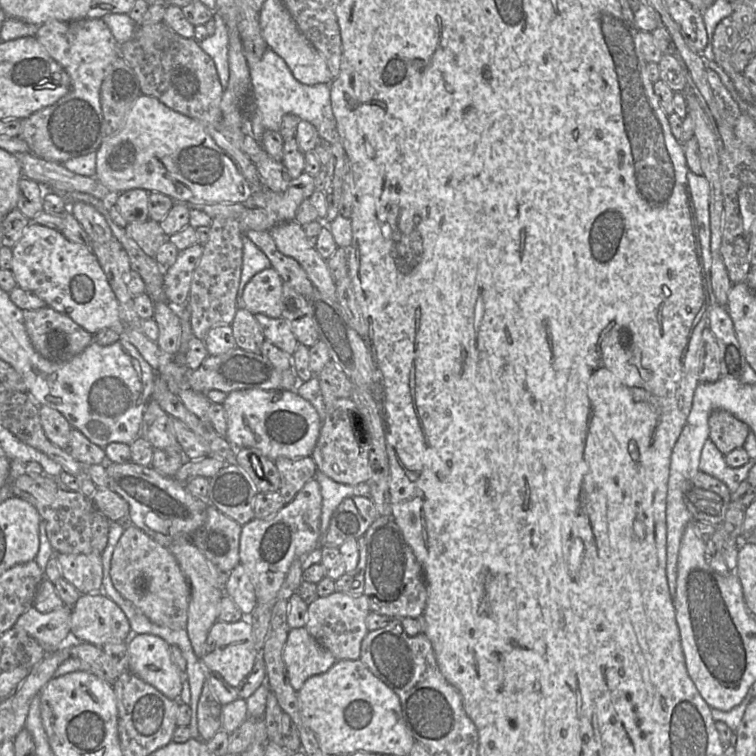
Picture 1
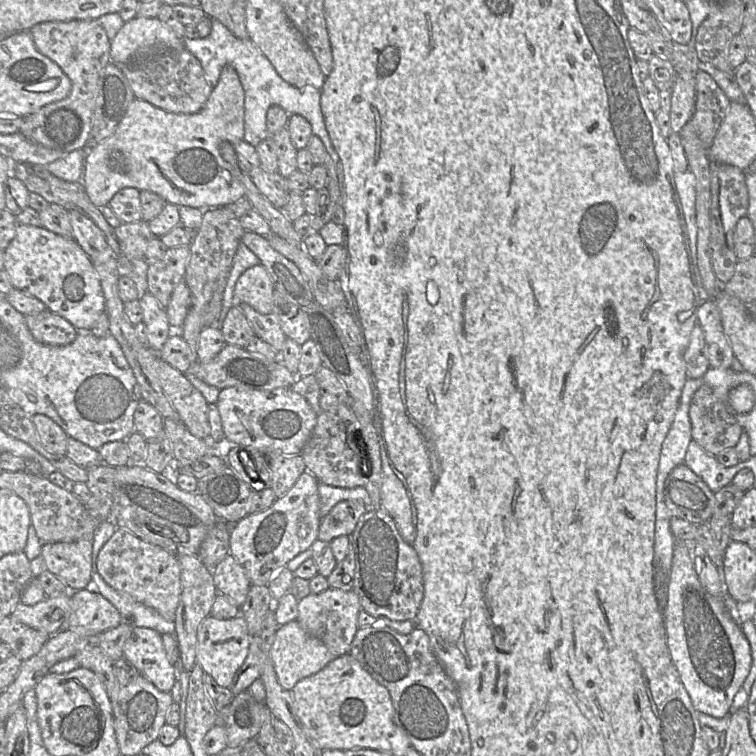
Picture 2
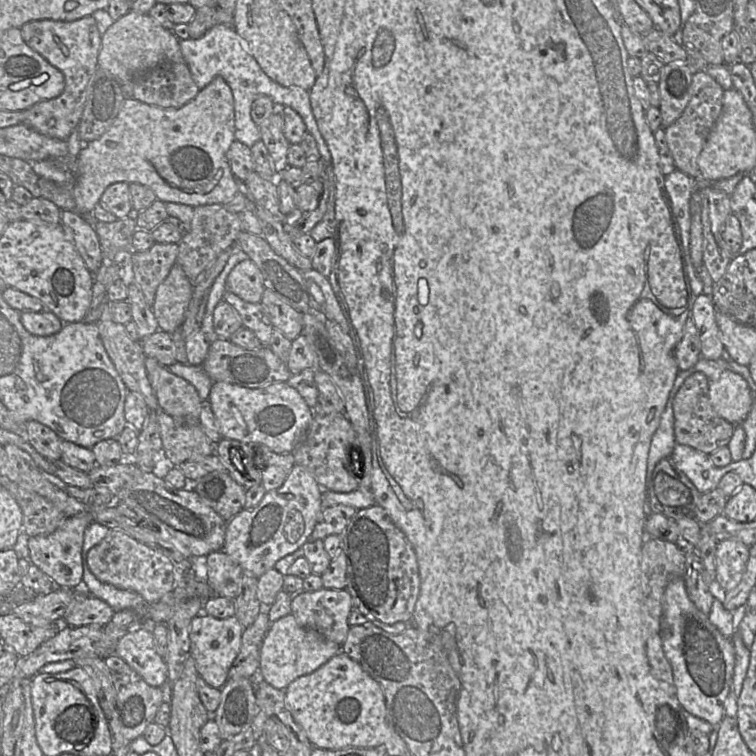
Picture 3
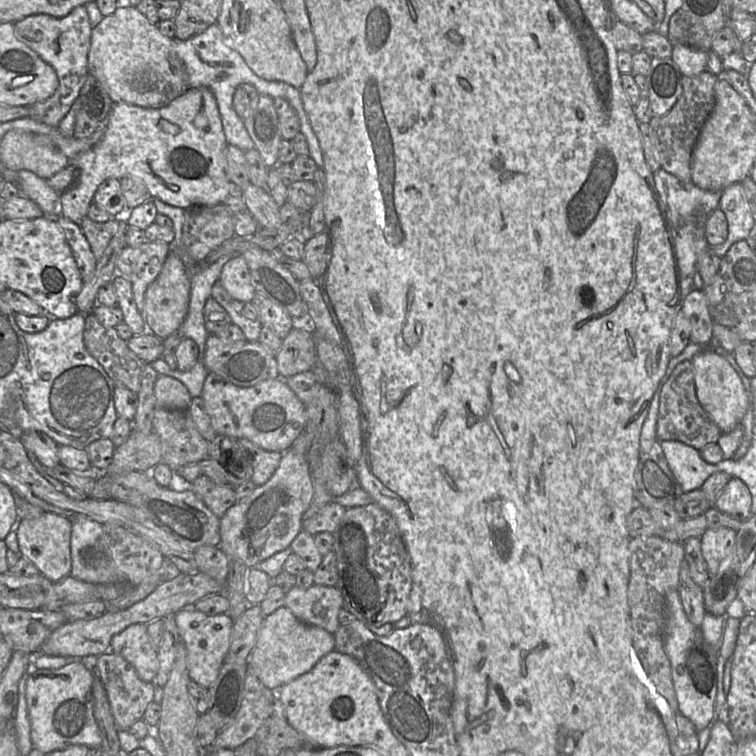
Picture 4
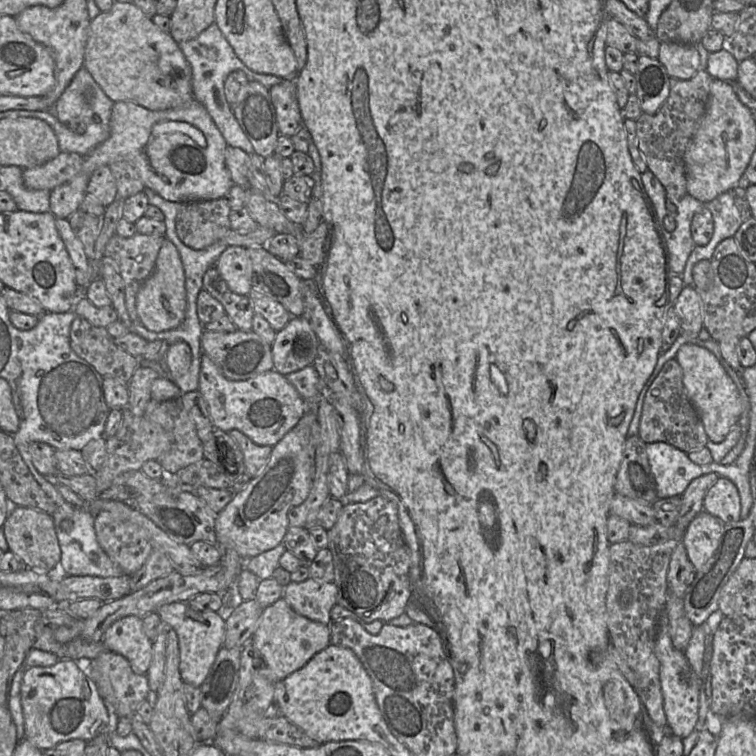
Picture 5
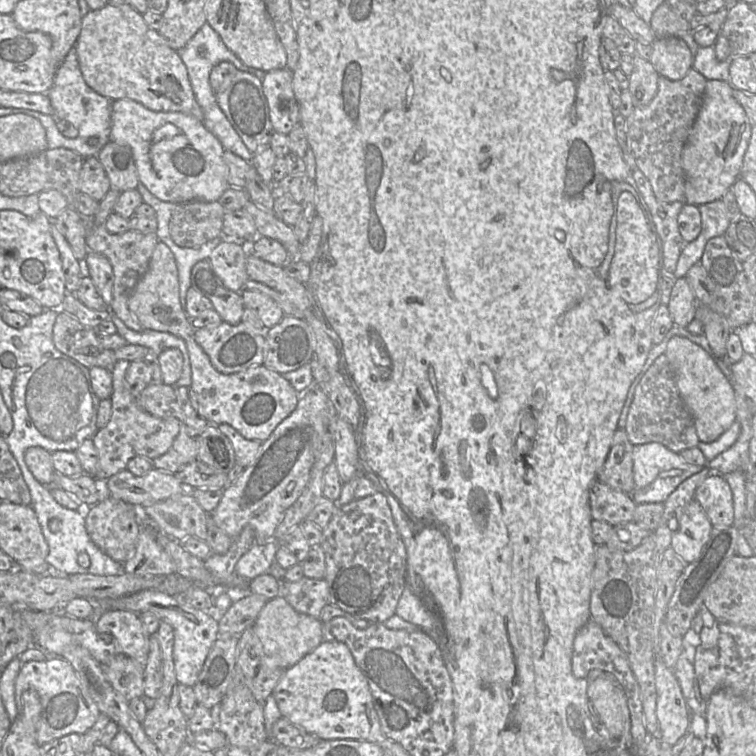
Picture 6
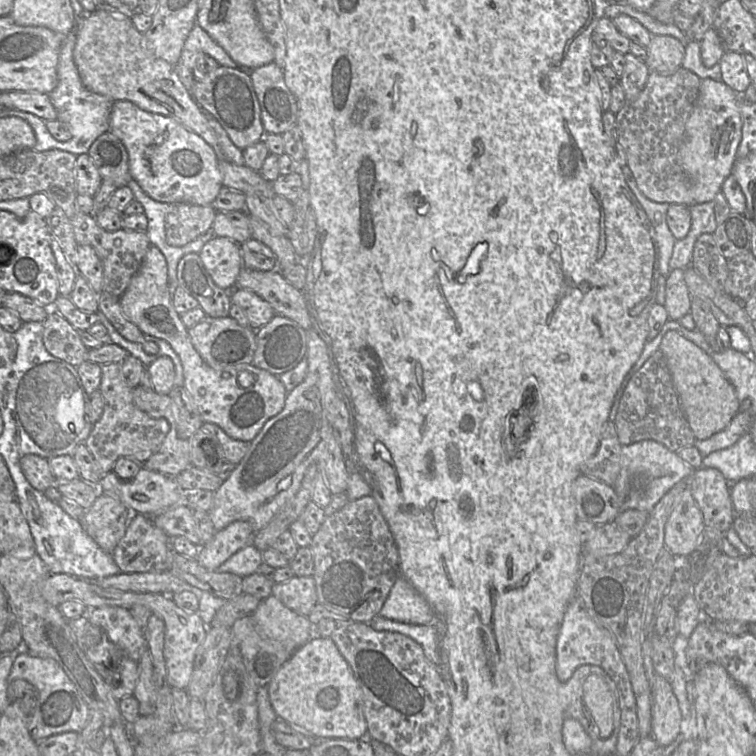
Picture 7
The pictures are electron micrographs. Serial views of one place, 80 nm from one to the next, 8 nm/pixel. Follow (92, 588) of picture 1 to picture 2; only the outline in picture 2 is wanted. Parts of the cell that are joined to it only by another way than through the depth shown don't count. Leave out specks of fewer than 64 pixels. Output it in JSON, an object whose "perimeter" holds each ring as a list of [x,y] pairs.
{"perimeter":[[[92,540],[44,543],[40,557],[45,568],[61,579],[70,591],[87,589],[94,570]]]}

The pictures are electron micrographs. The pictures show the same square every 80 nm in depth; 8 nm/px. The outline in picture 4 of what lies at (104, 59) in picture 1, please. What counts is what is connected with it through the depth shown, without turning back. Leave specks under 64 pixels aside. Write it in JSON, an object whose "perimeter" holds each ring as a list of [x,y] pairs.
{"perimeter":[[[85,5],[75,7],[67,16],[57,18],[48,14],[34,14],[15,23],[15,33],[19,40],[33,49],[56,71],[59,85],[47,99],[29,105],[33,119],[58,127],[79,97],[88,73],[88,53],[91,44],[92,26]]]}

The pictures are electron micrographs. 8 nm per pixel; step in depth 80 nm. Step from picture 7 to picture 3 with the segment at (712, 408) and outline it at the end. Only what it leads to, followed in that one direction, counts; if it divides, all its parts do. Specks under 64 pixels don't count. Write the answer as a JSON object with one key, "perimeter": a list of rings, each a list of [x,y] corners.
{"perimeter":[[[724,370],[717,379],[709,380],[709,399],[714,410],[734,425],[739,425],[752,406],[747,381],[730,370]]]}

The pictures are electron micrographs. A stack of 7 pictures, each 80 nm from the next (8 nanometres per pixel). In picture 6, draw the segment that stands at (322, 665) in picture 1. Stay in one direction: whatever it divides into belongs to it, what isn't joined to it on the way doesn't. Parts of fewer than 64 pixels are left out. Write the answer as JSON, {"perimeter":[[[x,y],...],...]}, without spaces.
{"perimeter":[[[277,596],[266,602],[252,629],[265,654],[278,668],[287,670],[323,642],[322,624],[317,618],[297,612],[284,598]]]}

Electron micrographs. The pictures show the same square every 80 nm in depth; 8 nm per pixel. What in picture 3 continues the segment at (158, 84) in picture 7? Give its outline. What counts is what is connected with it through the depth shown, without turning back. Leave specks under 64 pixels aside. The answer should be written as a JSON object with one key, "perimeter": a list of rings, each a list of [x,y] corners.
{"perimeter":[[[130,10],[114,21],[102,34],[98,55],[98,67],[108,71],[121,81],[137,78],[165,62],[185,62],[179,38],[169,29],[157,23],[148,14]]]}

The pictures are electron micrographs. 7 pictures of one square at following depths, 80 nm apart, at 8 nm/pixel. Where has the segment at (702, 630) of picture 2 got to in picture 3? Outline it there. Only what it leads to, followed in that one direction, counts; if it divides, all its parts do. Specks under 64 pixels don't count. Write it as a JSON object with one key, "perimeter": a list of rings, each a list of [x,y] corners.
{"perimeter":[[[683,577],[673,579],[663,597],[661,625],[662,646],[668,659],[676,688],[676,696],[685,712],[717,726],[724,718],[724,702],[730,691],[736,655],[731,638],[724,636],[689,598]]]}

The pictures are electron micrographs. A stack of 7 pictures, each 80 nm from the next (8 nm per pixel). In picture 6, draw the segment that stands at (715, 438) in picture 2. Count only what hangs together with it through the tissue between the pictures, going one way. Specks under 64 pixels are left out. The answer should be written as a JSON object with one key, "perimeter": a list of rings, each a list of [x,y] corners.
{"perimeter":[[[660,355],[635,385],[624,430],[633,445],[658,442],[677,453],[698,447],[700,440],[693,417],[678,392],[675,374],[666,355]]]}

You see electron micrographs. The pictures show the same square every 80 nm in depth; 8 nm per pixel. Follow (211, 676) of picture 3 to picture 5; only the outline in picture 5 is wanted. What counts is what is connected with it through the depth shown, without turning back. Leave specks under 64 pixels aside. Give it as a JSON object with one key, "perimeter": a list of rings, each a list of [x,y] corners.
{"perimeter":[[[184,602],[163,605],[156,613],[162,622],[174,629],[177,634],[182,680],[194,687],[200,687],[207,678],[217,653],[224,646],[225,615],[213,611],[196,611]]]}

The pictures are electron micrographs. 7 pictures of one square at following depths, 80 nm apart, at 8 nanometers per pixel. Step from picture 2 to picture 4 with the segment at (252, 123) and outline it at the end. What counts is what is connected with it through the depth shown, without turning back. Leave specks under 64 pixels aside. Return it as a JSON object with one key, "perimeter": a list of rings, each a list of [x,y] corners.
{"perimeter":[[[216,23],[209,26],[202,33],[187,40],[175,38],[173,40],[174,51],[185,66],[190,89],[209,88],[213,92],[228,145],[236,146],[244,152],[255,148],[255,144],[249,136],[242,119],[237,115],[232,105],[236,88],[243,83],[248,83],[253,85],[261,94],[266,94],[273,99],[277,97],[285,99],[296,110],[301,123],[300,131],[306,136],[310,145],[310,156],[315,160],[317,167],[324,170],[323,154],[319,141],[304,110],[301,93],[298,88],[281,81],[266,80],[255,74],[240,53],[232,47],[231,41]]]}

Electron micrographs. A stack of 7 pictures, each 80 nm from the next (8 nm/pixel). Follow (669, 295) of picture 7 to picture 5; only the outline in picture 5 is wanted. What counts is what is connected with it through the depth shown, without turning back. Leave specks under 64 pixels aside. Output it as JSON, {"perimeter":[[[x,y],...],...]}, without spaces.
{"perimeter":[[[685,285],[674,304],[681,321],[682,333],[698,336],[703,329],[702,296],[696,288]]]}

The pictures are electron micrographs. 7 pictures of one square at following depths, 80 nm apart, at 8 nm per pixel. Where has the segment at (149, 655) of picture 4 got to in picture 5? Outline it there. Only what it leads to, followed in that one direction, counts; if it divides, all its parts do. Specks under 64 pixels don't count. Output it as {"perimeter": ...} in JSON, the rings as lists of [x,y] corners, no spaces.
{"perimeter":[[[127,616],[117,620],[106,630],[102,642],[106,649],[124,656],[137,674],[146,676],[152,661],[153,643],[144,632],[141,618]]]}

